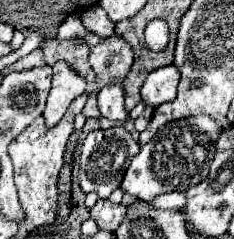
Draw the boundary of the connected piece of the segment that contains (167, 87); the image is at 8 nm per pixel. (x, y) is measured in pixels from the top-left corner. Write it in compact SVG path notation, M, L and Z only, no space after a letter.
M165 65L149 73L141 87L141 99L147 107L159 107L161 103L173 101L177 95L177 83L179 83L179 71L175 65Z

